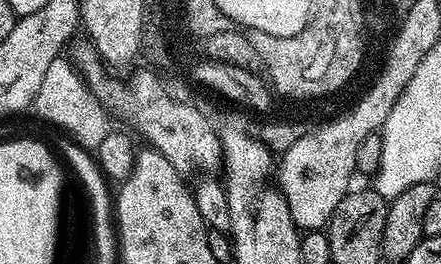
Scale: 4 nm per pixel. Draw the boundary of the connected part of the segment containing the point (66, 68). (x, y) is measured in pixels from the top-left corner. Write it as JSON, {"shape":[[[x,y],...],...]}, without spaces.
{"shape":[[[67,57],[57,58],[53,65],[49,65],[49,70],[45,72],[45,77],[41,81],[41,89],[37,89],[33,111],[36,111],[45,122],[60,127],[64,136],[70,137],[86,149],[99,148],[101,141],[105,141],[105,137],[113,130],[107,108],[96,92],[88,89],[78,67]]]}

